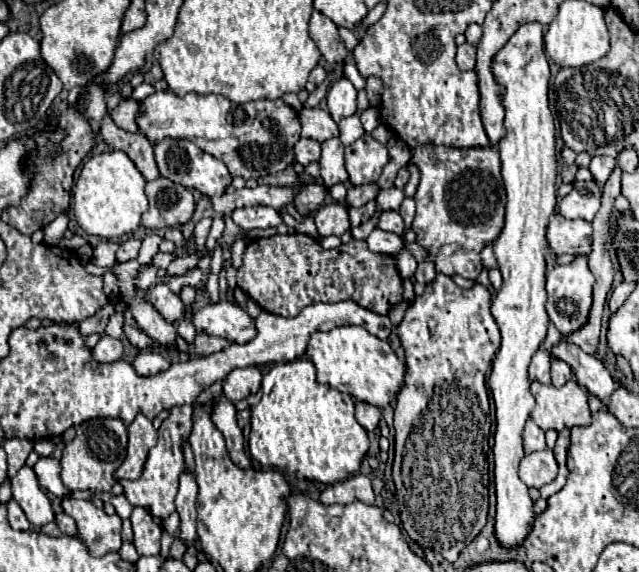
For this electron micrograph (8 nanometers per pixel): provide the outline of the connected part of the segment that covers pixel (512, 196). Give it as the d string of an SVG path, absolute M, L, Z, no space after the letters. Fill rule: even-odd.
M524 23L516 29L516 33L508 39L508 43L494 55L492 59L492 73L494 73L494 79L500 87L504 87L504 93L502 93L502 105L504 105L504 111L506 111L506 117L504 117L504 127L506 127L506 137L498 143L498 151L500 151L500 161L502 161L502 179L504 179L504 189L506 189L506 223L504 223L504 229L500 233L500 237L494 241L494 255L498 259L498 267L500 267L500 273L502 273L502 287L498 289L494 301L492 301L492 315L496 319L496 325L500 327L500 333L502 333L502 345L496 353L496 359L492 363L492 373L488 377L488 387L492 391L492 399L494 399L494 405L496 405L496 433L494 433L494 481L496 481L496 525L494 525L494 533L496 533L496 541L500 547L506 547L506 549L514 549L518 547L520 543L524 543L524 539L530 535L532 531L532 525L534 525L534 501L530 499L528 495L528 487L520 481L518 477L518 463L520 459L524 457L524 449L522 449L522 429L524 429L524 423L526 419L530 417L532 409L534 409L534 397L530 393L530 381L528 381L528 365L530 365L530 359L532 355L538 351L540 343L544 341L546 337L546 327L550 323L548 315L546 315L546 309L544 309L544 303L546 303L546 289L544 289L544 271L546 271L546 249L548 249L548 241L546 241L546 227L548 227L548 219L550 215L556 211L556 147L554 147L554 117L550 113L550 103L548 103L548 85L550 85L550 67L548 67L548 59L546 59L546 53L544 53L544 25L540 23Z

